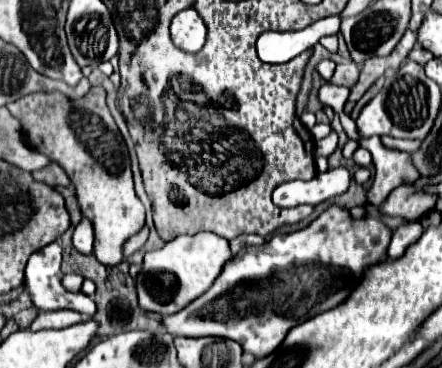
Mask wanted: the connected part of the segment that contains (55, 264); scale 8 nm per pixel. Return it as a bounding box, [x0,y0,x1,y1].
[26,241,96,317]

